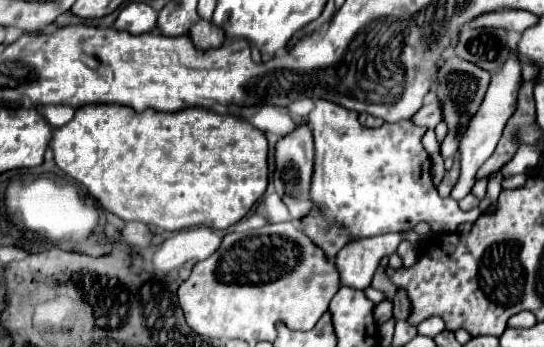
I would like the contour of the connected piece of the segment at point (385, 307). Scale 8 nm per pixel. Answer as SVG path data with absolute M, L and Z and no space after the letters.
M384 300L377 304L373 311L373 316L378 324L382 324L393 317L393 302Z

